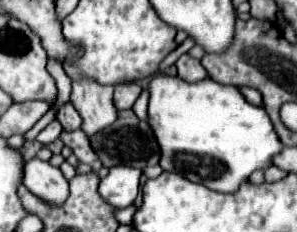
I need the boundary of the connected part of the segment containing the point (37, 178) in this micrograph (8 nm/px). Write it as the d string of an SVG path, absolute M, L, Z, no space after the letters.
M33 156L25 164L25 178L23 184L39 198L51 202L51 204L63 204L69 196L69 186L65 176L57 166L51 166L45 160L39 160Z

